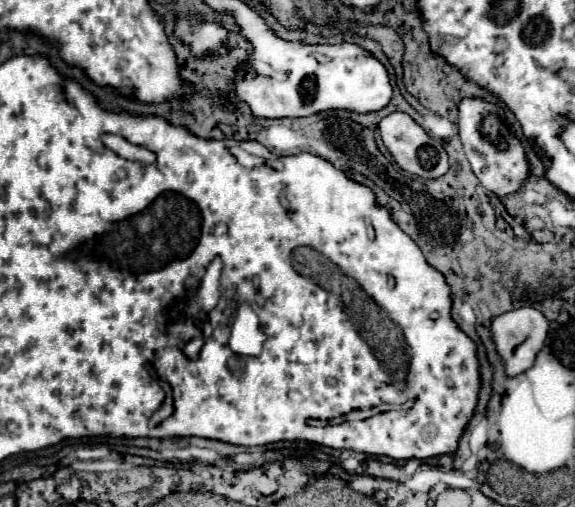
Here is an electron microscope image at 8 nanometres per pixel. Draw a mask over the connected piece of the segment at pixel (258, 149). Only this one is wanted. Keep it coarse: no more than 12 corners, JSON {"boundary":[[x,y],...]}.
{"boundary":[[243,141],[243,147],[253,155],[273,159],[273,155],[257,141]]}

